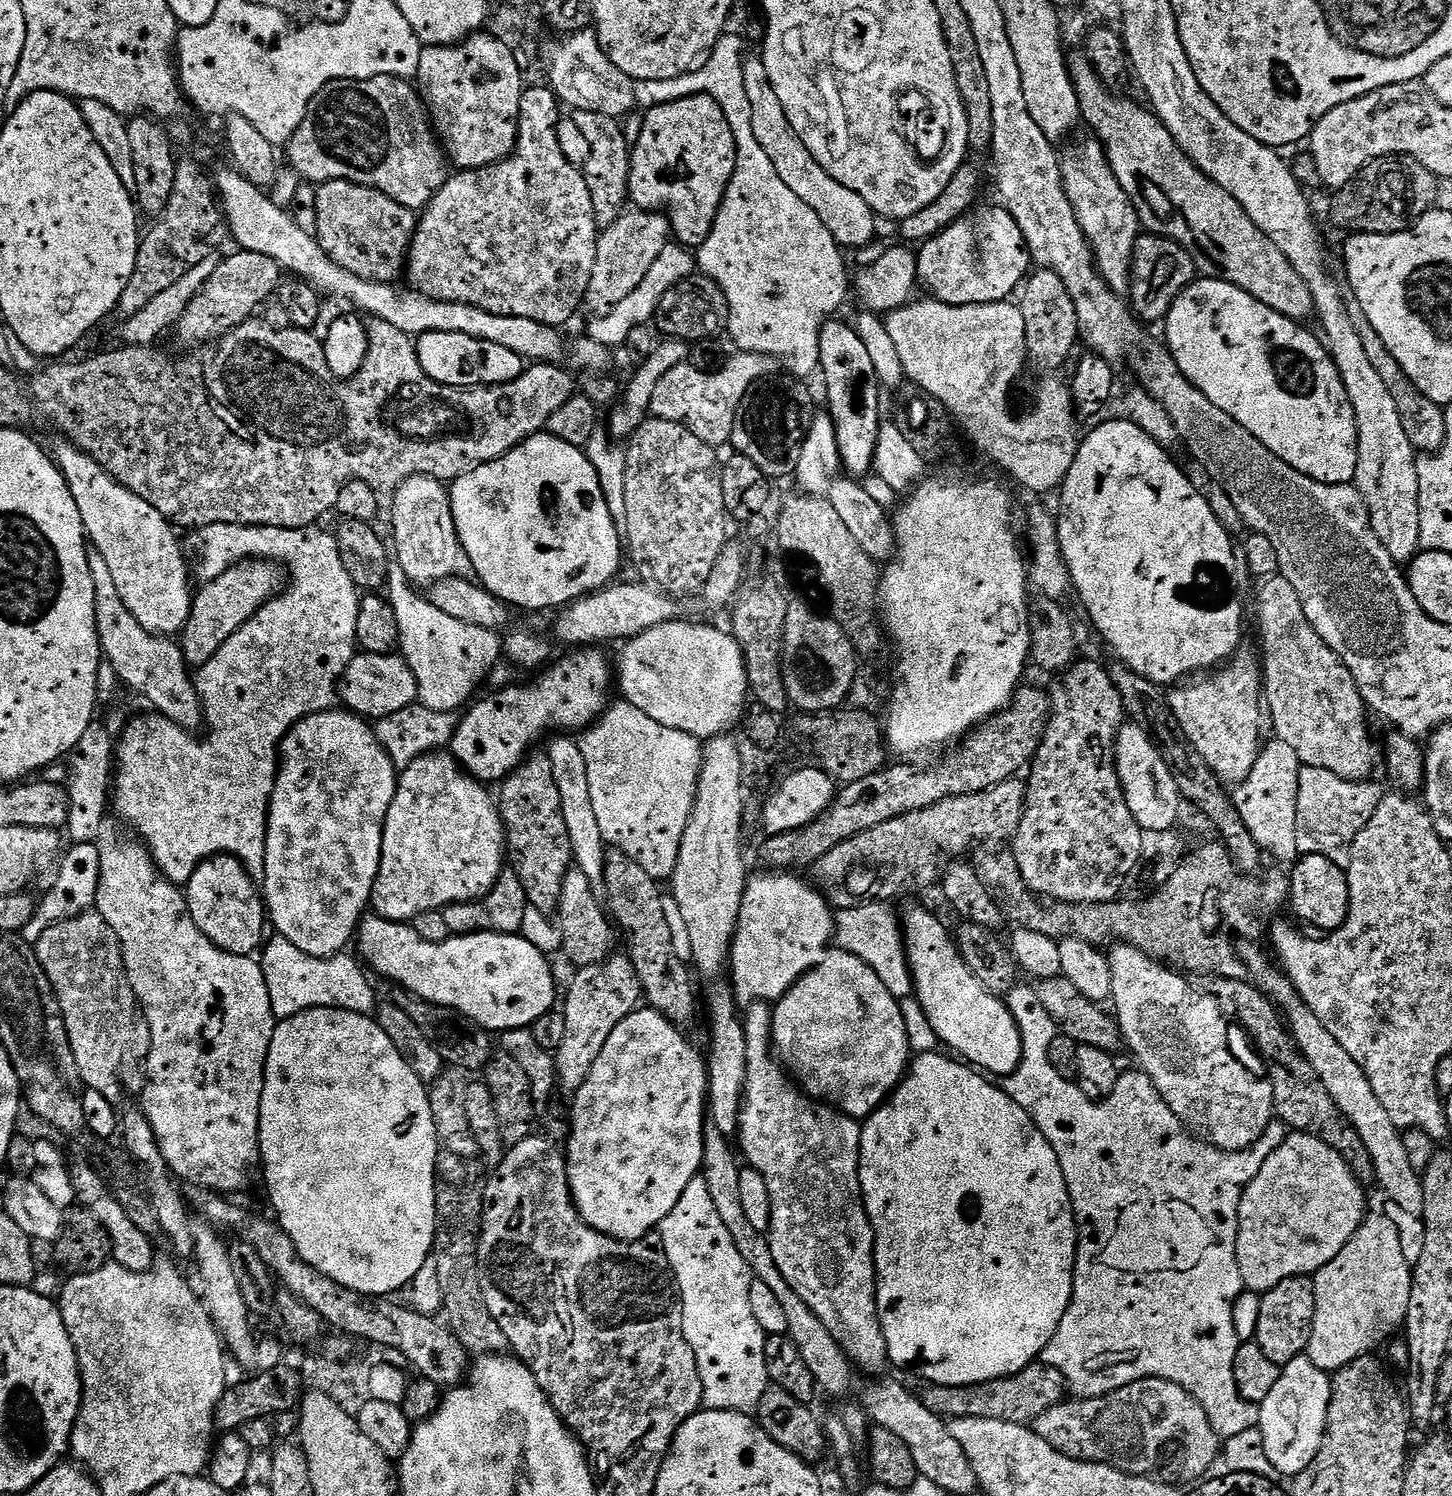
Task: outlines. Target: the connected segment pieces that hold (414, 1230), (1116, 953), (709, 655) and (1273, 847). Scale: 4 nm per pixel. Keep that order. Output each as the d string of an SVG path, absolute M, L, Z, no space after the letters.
M312 1008L309 1012L303 1012L297 1016L292 1016L288 1020L279 1021L276 1029L272 1032L272 1041L270 1042L270 1050L268 1051L268 1061L266 1062L266 1070L264 1071L264 1089L262 1090L262 1106L260 1107L260 1158L262 1161L262 1169L264 1168L264 1180L268 1183L268 1192L272 1195L272 1208L276 1211L275 1219L283 1228L286 1235L294 1242L294 1246L298 1250L298 1254L310 1266L314 1266L322 1274L326 1274L334 1282L338 1282L342 1286L346 1286L350 1290L360 1292L364 1296L382 1296L391 1297L392 1292L407 1289L412 1279L421 1270L423 1264L429 1256L433 1255L436 1246L436 1233L438 1231L438 1221L436 1219L436 1161L440 1159L442 1153L440 1151L440 1135L436 1129L434 1122L434 1110L432 1109L432 1097L429 1089L424 1081L418 1078L418 1074L414 1074L414 1070L410 1070L410 1066L406 1062L406 1058L402 1058L402 1054L396 1048L396 1044L388 1035L386 1030L382 1030L379 1023L371 1015L363 1012L343 1012L340 1008Z
M1117 943L1111 951L1107 953L1107 957L1113 972L1111 1001L1116 1002L1114 1015L1120 1023L1127 1051L1132 1051L1140 1063L1137 1064L1139 1071L1152 1079L1176 1116L1197 1137L1223 1152L1243 1152L1245 1148L1257 1147L1263 1141L1268 1125L1274 1120L1276 1099L1272 1080L1259 1080L1242 1061L1236 1060L1228 1045L1230 1020L1215 996L1203 996L1198 989L1191 988L1183 980L1185 977L1179 971L1158 960L1151 960L1145 952L1130 944Z
M677 618L669 624L654 626L654 630L646 630L621 648L624 649L620 652L619 695L629 704L638 706L642 714L650 714L654 722L662 722L662 726L670 726L670 730L682 730L707 742L731 733L731 728L743 721L750 700L748 663L731 631L724 629L723 632L708 624L687 624L684 618Z
M1272 738L1269 744L1267 741L1261 747L1249 779L1243 781L1237 787L1240 789L1234 792L1235 804L1254 842L1269 857L1277 856L1289 862L1295 862L1302 856L1298 846L1298 786L1301 767L1294 746L1286 746L1284 740Z

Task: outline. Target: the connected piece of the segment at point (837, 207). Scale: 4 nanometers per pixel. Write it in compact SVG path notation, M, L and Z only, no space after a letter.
M749 55L744 61L742 82L746 82L746 90L750 94L750 114L754 114L754 138L758 138L758 146L762 146L762 150L766 150L766 154L770 157L770 162L774 162L774 170L778 170L778 178L782 178L782 182L786 182L786 186L790 186L790 190L794 190L798 198L802 198L802 202L806 202L806 206L810 206L810 210L814 210L814 214L822 218L822 226L830 230L830 234L841 249L866 247L876 236L877 213L873 212L872 205L866 202L862 194L858 194L855 188L842 186L842 182L835 180L831 172L824 169L823 164L818 163L816 157L810 154L810 150L800 140L800 133L792 129L790 117L784 113L776 85L770 82L767 63L761 57L759 60L758 57Z

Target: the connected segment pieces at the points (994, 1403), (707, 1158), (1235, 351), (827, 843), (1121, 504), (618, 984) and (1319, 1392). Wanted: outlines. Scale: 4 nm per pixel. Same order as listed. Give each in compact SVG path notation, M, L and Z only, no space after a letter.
M1037 1362L1014 1376L998 1378L990 1382L953 1388L934 1384L925 1389L925 1392L922 1392L922 1399L926 1410L944 1417L945 1421L951 1422L962 1418L990 1418L994 1422L1032 1426L1038 1418L1042 1418L1042 1414L1046 1414L1046 1410L1065 1403L1064 1392L1069 1391L1069 1386L1058 1369L1049 1364Z
M716 1124L707 1125L702 1177L709 1184L710 1195L714 1198L718 1213L723 1222L726 1222L726 1230L730 1230L730 1238L734 1238L734 1246L738 1246L738 1254L742 1254L742 1258L752 1269L753 1277L766 1282L766 1286L774 1290L774 1298L782 1302L788 1323L787 1335L791 1336L798 1350L802 1350L802 1358L806 1361L806 1366L810 1366L810 1374L814 1374L814 1378L820 1383L821 1393L829 1392L832 1396L848 1396L860 1384L859 1378L856 1377L857 1369L846 1349L837 1342L830 1330L826 1330L822 1318L818 1318L818 1314L814 1314L814 1310L810 1310L810 1306L806 1306L806 1302L798 1298L790 1282L782 1278L782 1270L778 1270L778 1262L774 1260L774 1250L770 1250L767 1235L756 1229L749 1221L746 1209L742 1206L742 1193L738 1190L738 1181L742 1178L740 1173L742 1160L734 1144L734 1149L732 1149L732 1144L733 1141L726 1134L722 1134L722 1130Z
M1197 278L1193 280L1192 285L1172 303L1172 309L1168 311L1166 317L1167 324L1166 347L1168 351L1176 359L1176 364L1182 370L1184 377L1198 390L1202 390L1202 394L1206 394L1206 398L1210 398L1210 402L1214 402L1214 406L1226 410L1226 414L1230 414L1230 418L1234 418L1234 422L1246 426L1246 430L1250 430L1250 434L1254 434L1254 438L1258 438L1258 442L1262 442L1262 446L1266 446L1274 455L1282 458L1282 462L1294 466L1294 470L1298 470L1323 484L1352 484L1355 481L1359 464L1358 446L1360 442L1356 414L1346 392L1346 386L1340 377L1338 366L1332 361L1325 341L1319 335L1316 337L1310 329L1304 328L1308 326L1305 326L1301 321L1286 318L1282 314L1278 314L1278 310L1270 310L1270 306L1258 302L1258 298L1246 294L1246 290L1226 282L1223 278L1216 278L1216 280Z
M1027 686L1017 688L1012 703L975 729L961 743L965 744L941 764L915 768L912 762L896 762L900 764L843 785L837 791L831 807L814 822L798 830L768 836L764 844L764 860L768 863L765 865L772 870L811 869L822 857L830 854L838 842L846 842L846 838L854 838L854 834L862 834L882 822L890 822L895 816L934 806L934 802L942 802L942 798L978 794L1019 777L1036 756L1044 735L1048 733L1051 718L1052 697L1047 691L1044 693L1040 688Z
M1127 418L1102 423L1083 437L1074 466L1070 466L1070 474L1059 489L1064 507L1064 517L1058 520L1060 549L1072 575L1075 595L1080 595L1101 638L1128 668L1156 685L1167 686L1191 672L1203 673L1223 665L1241 647L1242 560L1238 548L1232 545L1233 537L1214 518L1206 498L1188 481L1187 471L1168 457L1169 449Z
M613 954L603 964L579 969L575 974L577 976L568 988L568 997L562 1000L566 1042L562 1042L554 1054L559 1091L568 1094L576 1093L587 1082L590 1070L594 1070L594 1062L598 1062L610 1034L614 1034L617 1026L641 1007L644 996L644 987L640 984L636 968L624 954Z
M1307 1355L1299 1356L1283 1369L1280 1391L1267 1409L1269 1412L1265 1411L1262 1416L1266 1454L1270 1454L1270 1462L1274 1462L1281 1477L1302 1476L1307 1468L1316 1463L1320 1449L1324 1446L1324 1436L1328 1432L1333 1381L1333 1377L1314 1366Z

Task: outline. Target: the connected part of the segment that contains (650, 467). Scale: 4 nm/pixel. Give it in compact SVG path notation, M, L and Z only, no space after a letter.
M649 418L644 421L644 425L631 437L630 443L626 448L628 465L626 466L626 526L622 529L623 535L626 537L626 552L632 555L632 564L636 567L636 572L641 581L645 584L652 584L656 588L662 589L669 596L677 598L685 598L691 592L699 593L705 583L710 578L710 572L718 562L718 556L722 553L723 546L730 539L728 533L728 524L730 525L730 517L726 510L726 498L722 498L722 467L721 457L716 457L717 449L713 445L704 441L703 436L694 434L686 426L682 426L678 422L670 422L669 420L658 420Z

